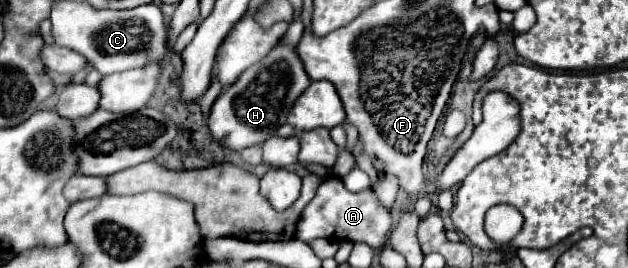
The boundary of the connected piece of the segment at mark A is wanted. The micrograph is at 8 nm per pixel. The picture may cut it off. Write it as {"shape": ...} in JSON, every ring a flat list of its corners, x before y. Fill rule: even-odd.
{"shape":[[336,177,326,179,320,187,316,197,306,205,302,211,302,221,298,221,298,239,352,239,352,241,366,241,368,245,380,249,386,245,388,235,392,229,390,211,386,211,372,191,352,193,344,187,344,183]]}

